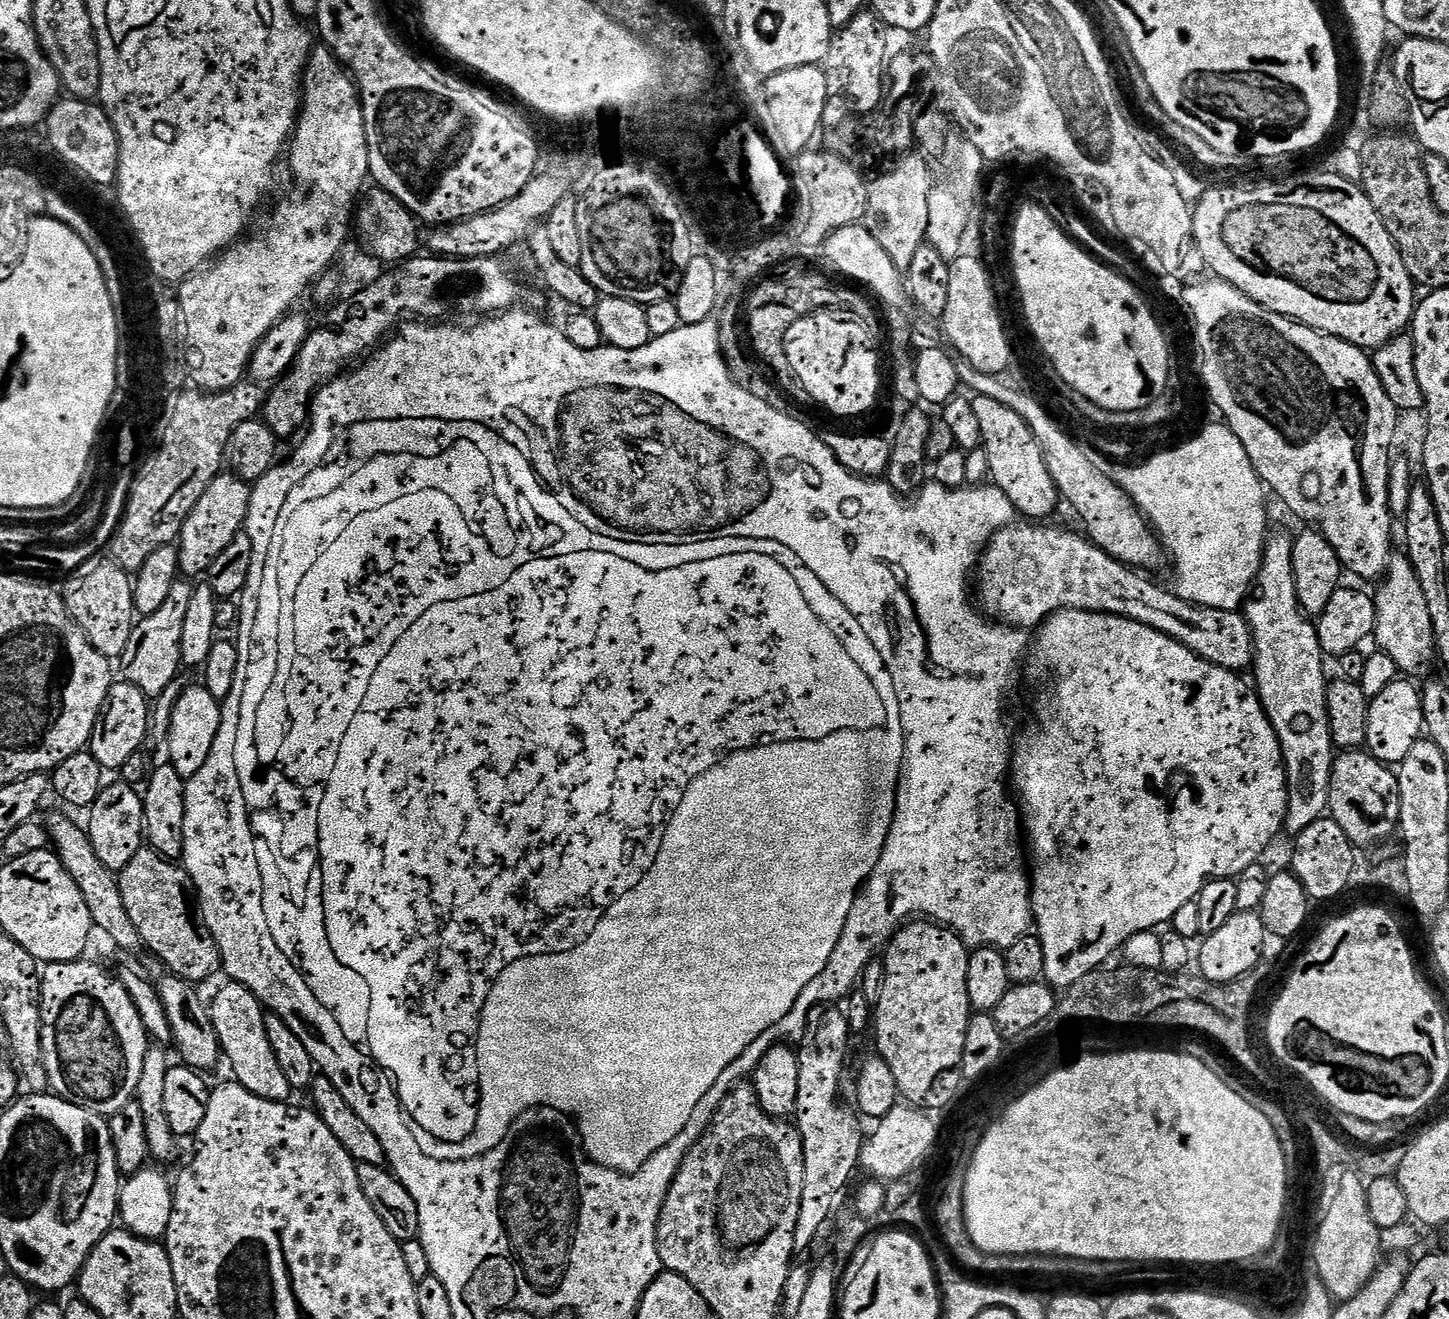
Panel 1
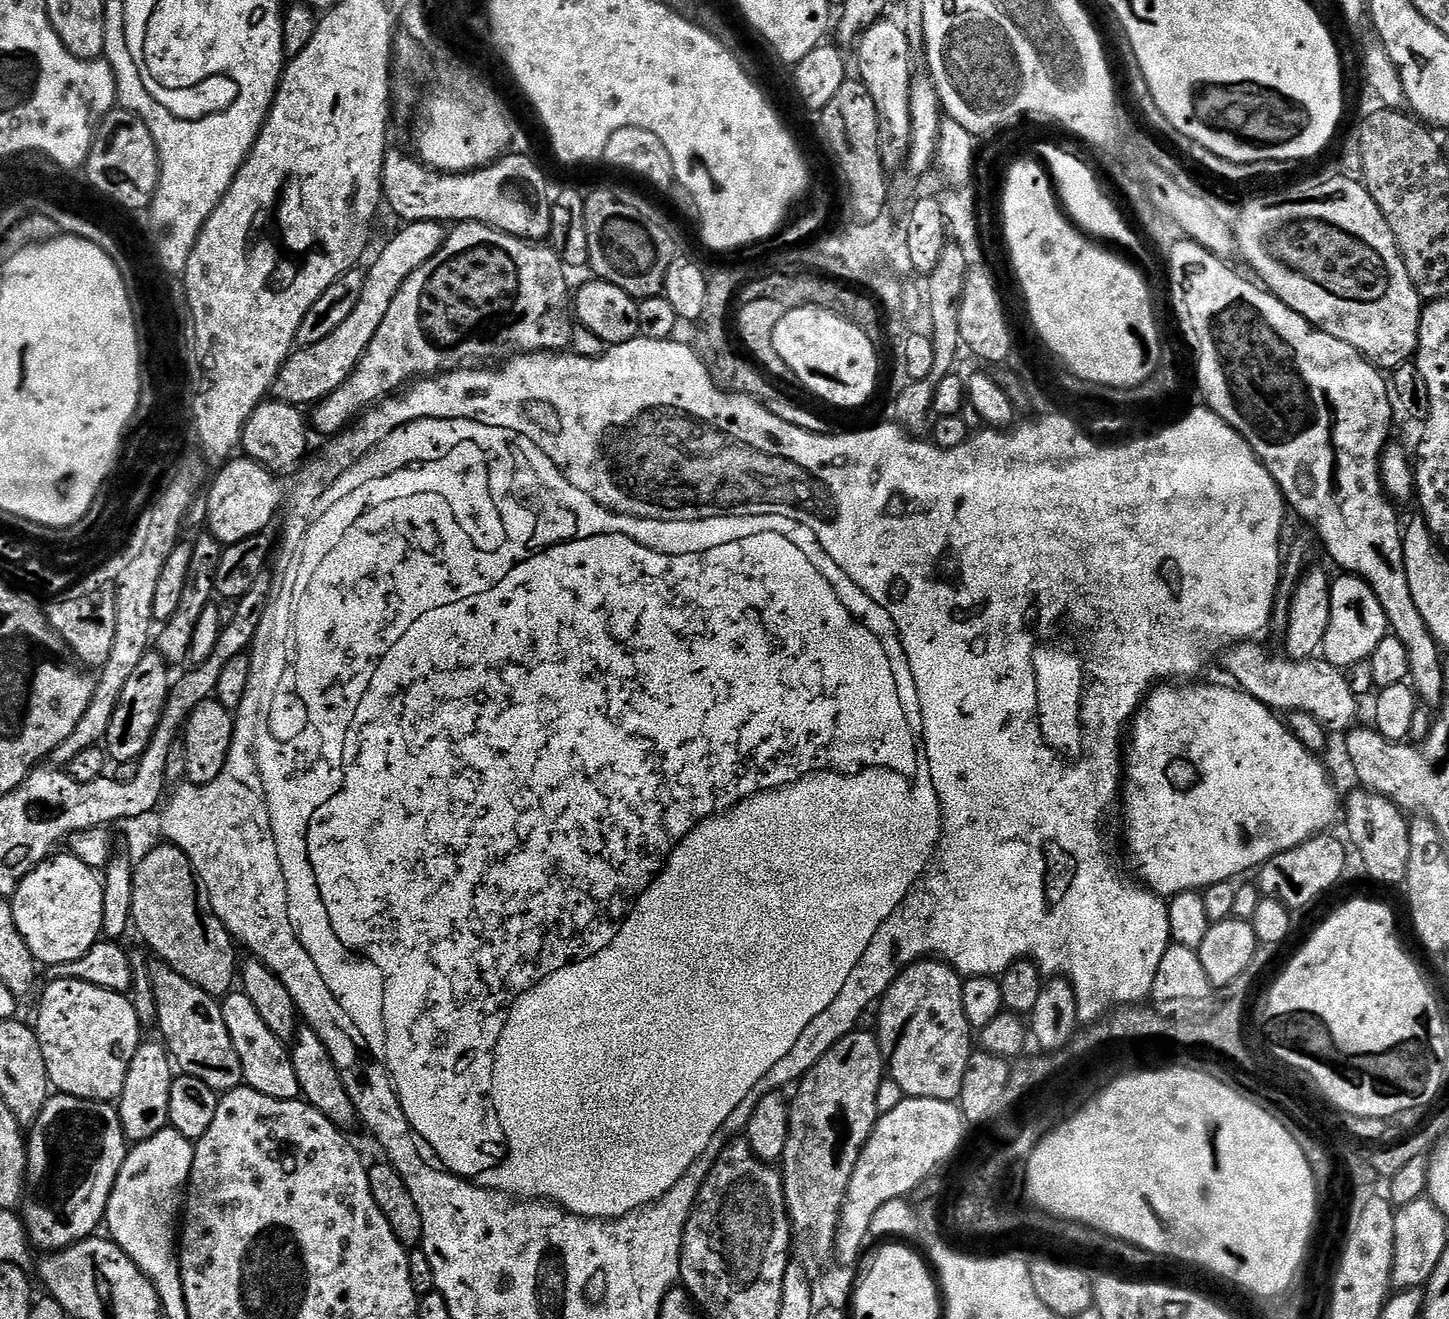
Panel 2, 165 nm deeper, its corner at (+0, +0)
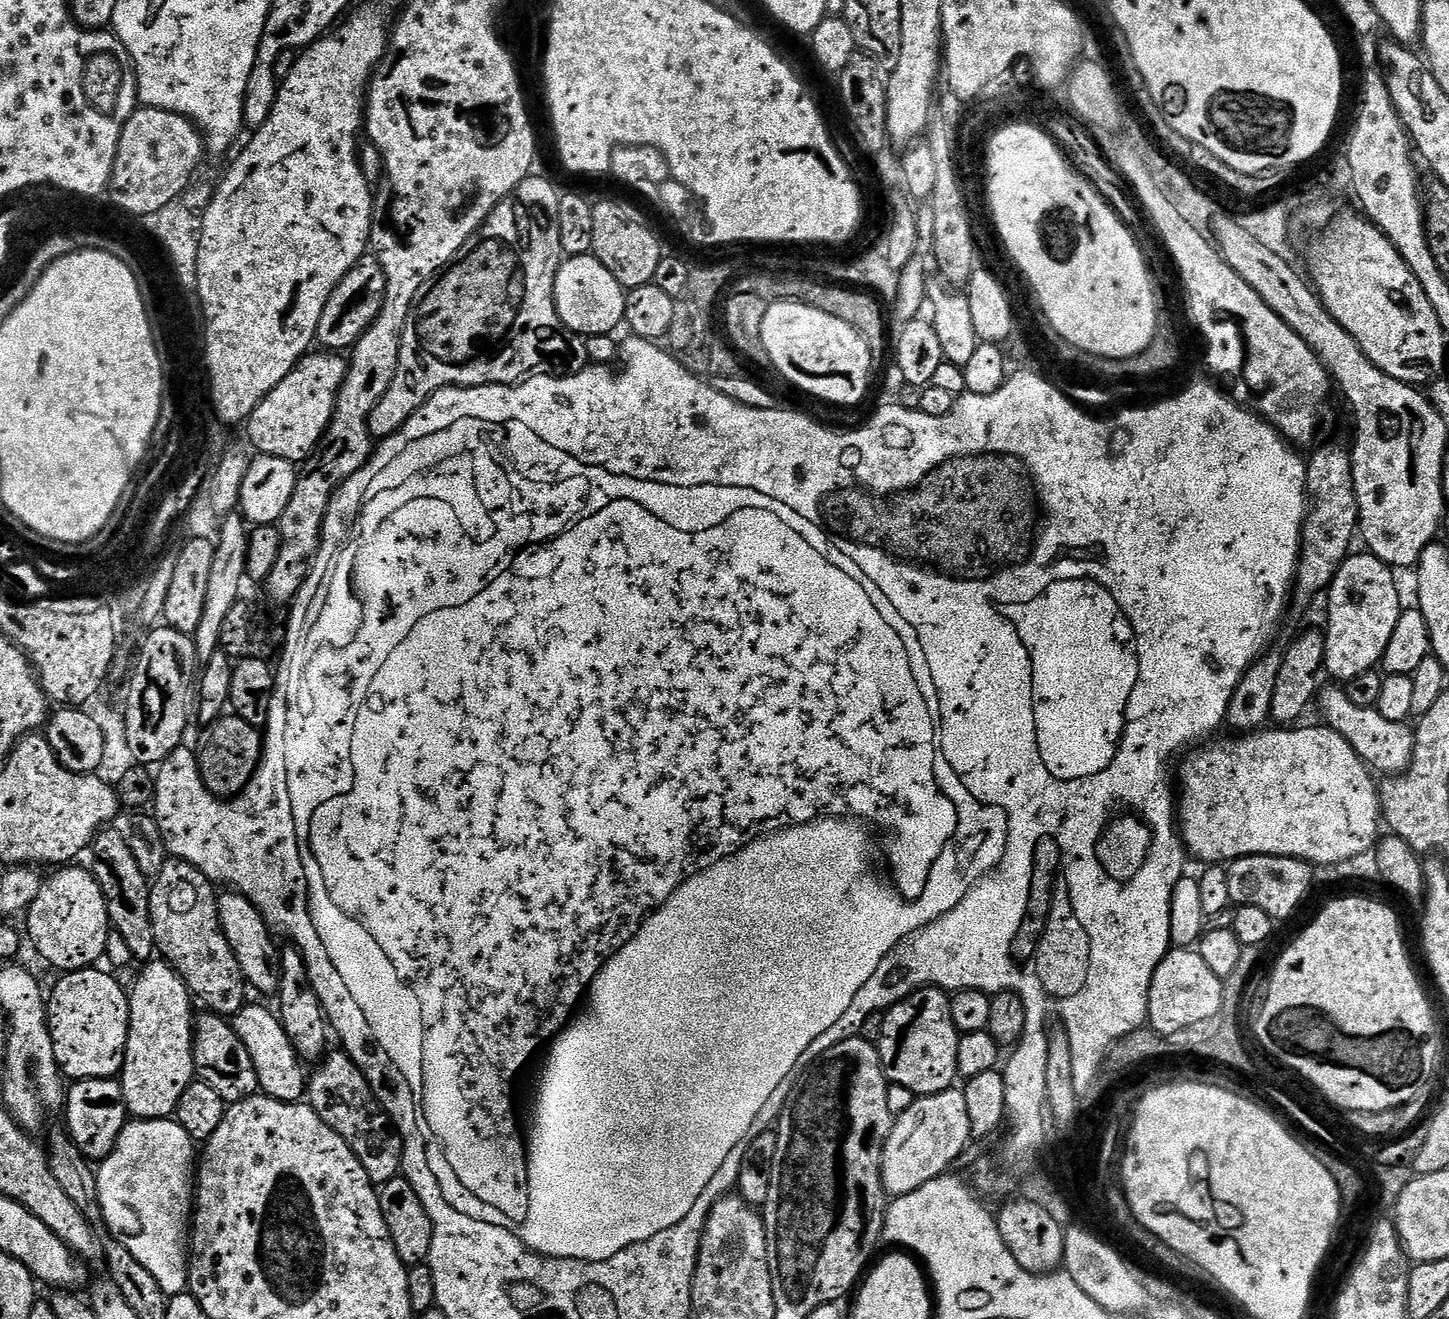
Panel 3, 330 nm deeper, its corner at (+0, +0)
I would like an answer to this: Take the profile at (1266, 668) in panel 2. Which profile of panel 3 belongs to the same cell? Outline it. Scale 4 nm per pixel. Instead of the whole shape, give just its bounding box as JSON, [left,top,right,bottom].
[1318,687,1416,778]

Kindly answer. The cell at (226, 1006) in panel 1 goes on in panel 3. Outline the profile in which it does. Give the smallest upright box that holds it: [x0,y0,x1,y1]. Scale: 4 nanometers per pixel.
[230,1002,306,1104]

